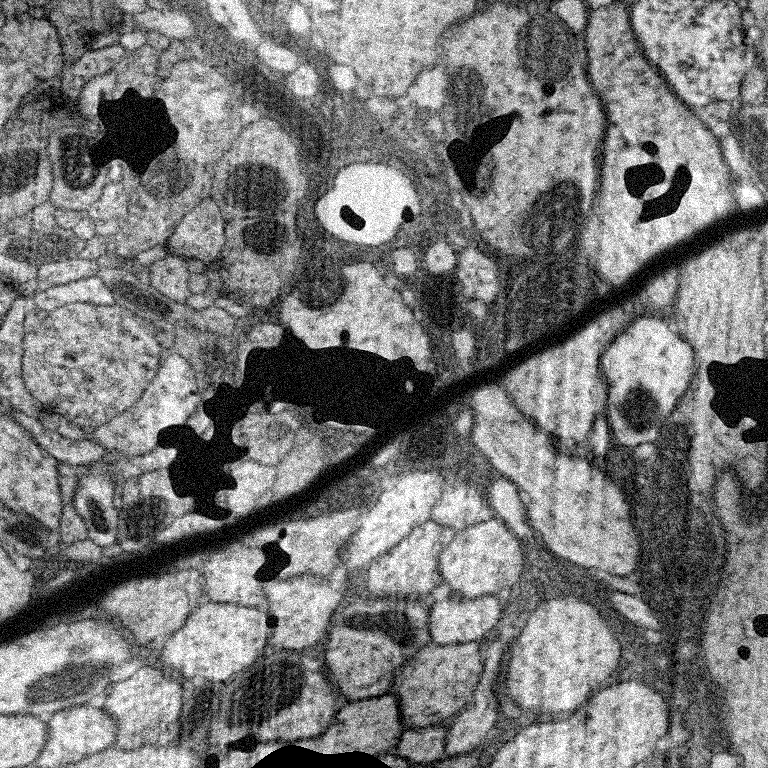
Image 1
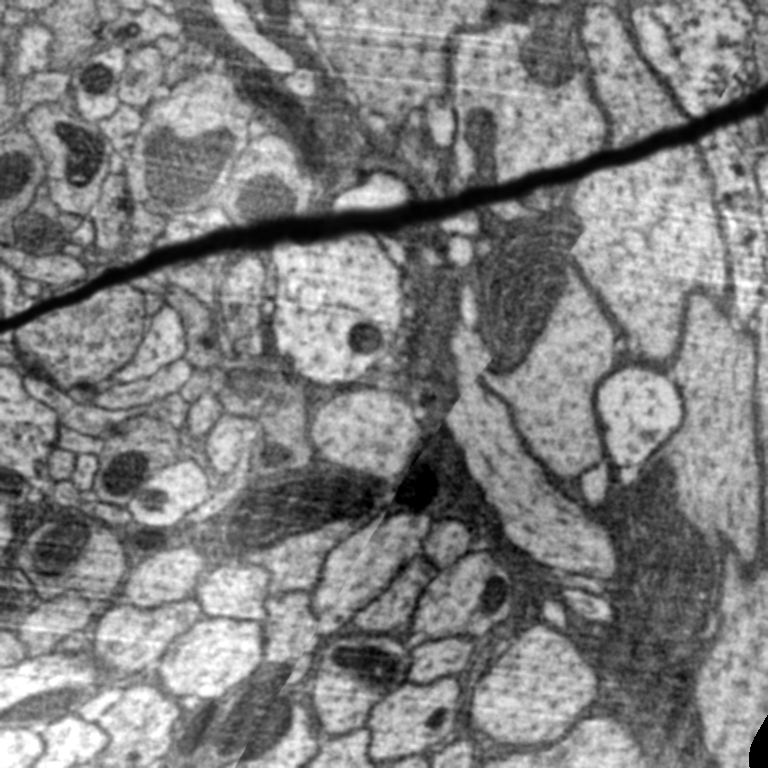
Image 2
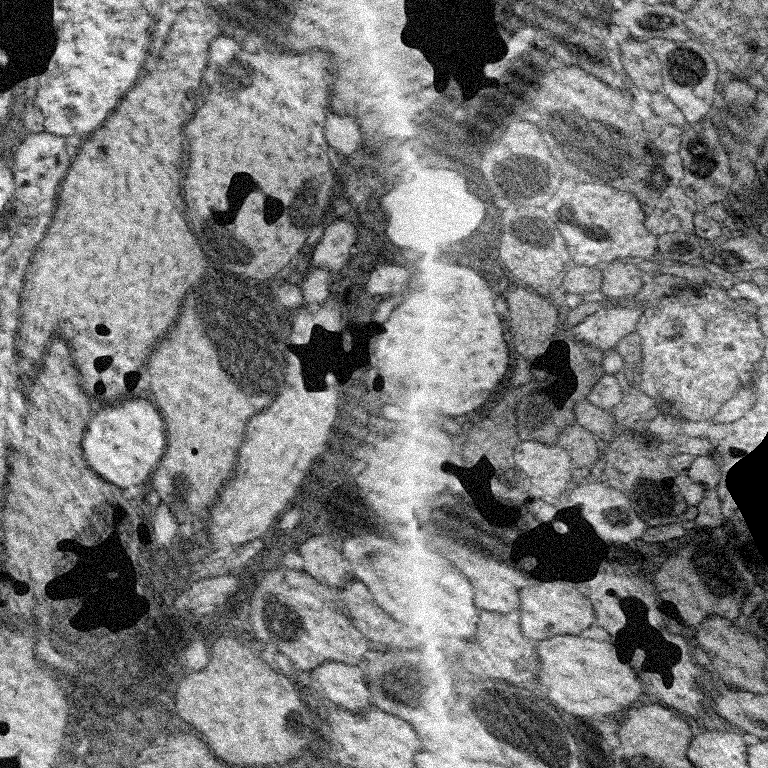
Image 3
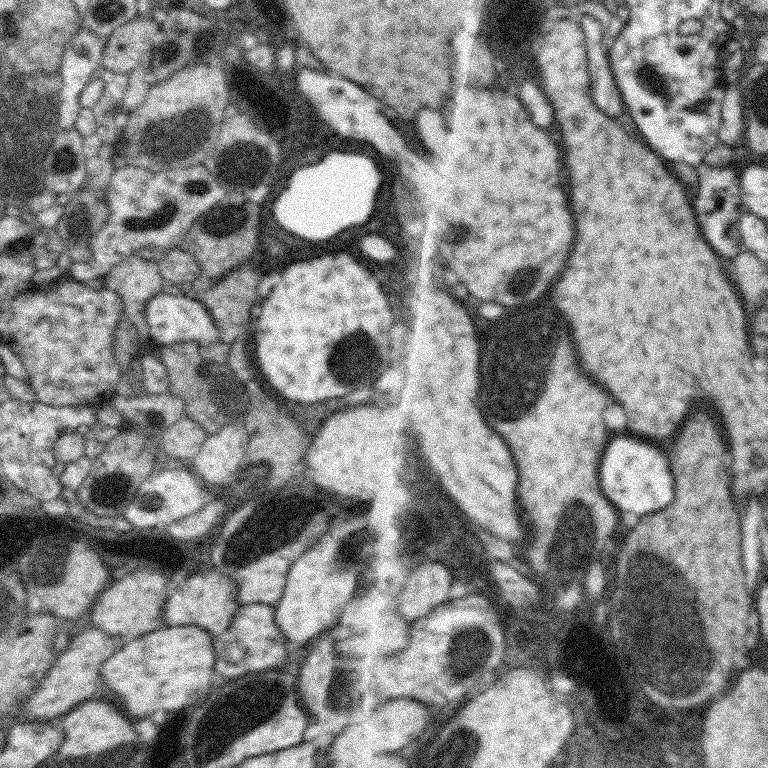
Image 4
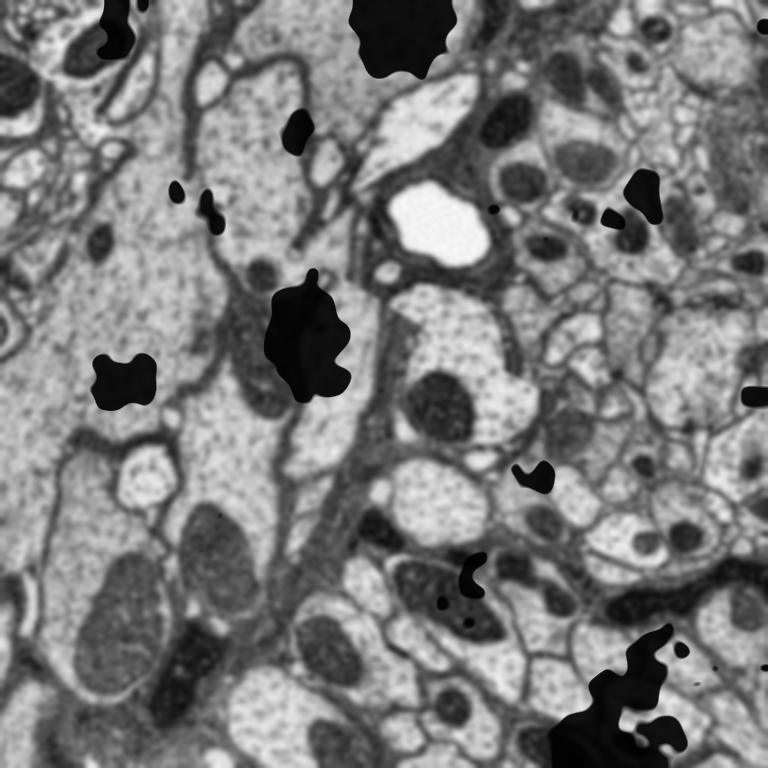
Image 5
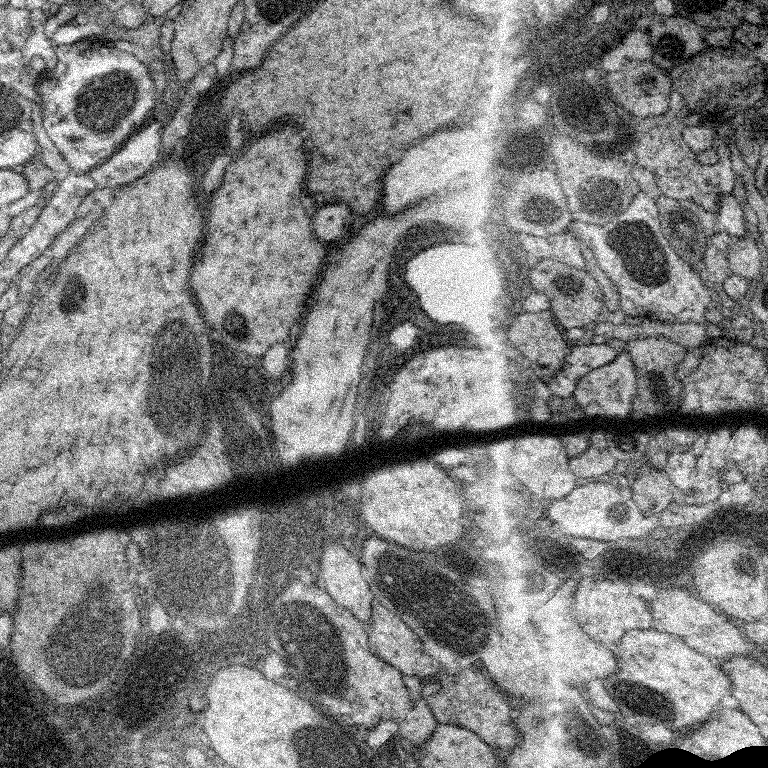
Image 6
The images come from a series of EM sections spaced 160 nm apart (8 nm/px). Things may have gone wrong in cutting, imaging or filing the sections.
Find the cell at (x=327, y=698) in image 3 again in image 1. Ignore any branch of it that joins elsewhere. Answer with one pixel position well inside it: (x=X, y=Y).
(x=454, y=621)

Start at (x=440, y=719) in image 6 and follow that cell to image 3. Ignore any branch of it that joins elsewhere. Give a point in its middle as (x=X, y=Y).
(x=421, y=686)

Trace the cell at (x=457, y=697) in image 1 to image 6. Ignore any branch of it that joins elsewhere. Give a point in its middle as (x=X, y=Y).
(x=468, y=764)

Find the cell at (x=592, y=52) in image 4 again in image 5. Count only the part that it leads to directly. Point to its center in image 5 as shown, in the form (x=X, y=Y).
(x=131, y=97)

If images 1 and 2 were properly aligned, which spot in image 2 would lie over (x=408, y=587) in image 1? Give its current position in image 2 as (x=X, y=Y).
(x=406, y=609)

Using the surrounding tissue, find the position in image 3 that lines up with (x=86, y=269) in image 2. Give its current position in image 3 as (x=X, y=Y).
(x=693, y=252)

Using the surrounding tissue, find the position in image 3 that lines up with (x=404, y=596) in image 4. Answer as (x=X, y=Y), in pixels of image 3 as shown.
(x=357, y=579)

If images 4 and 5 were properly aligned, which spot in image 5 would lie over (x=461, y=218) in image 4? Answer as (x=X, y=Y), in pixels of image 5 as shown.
(x=281, y=179)

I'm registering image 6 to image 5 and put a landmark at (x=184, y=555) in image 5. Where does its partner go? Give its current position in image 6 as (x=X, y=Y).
(x=149, y=534)

